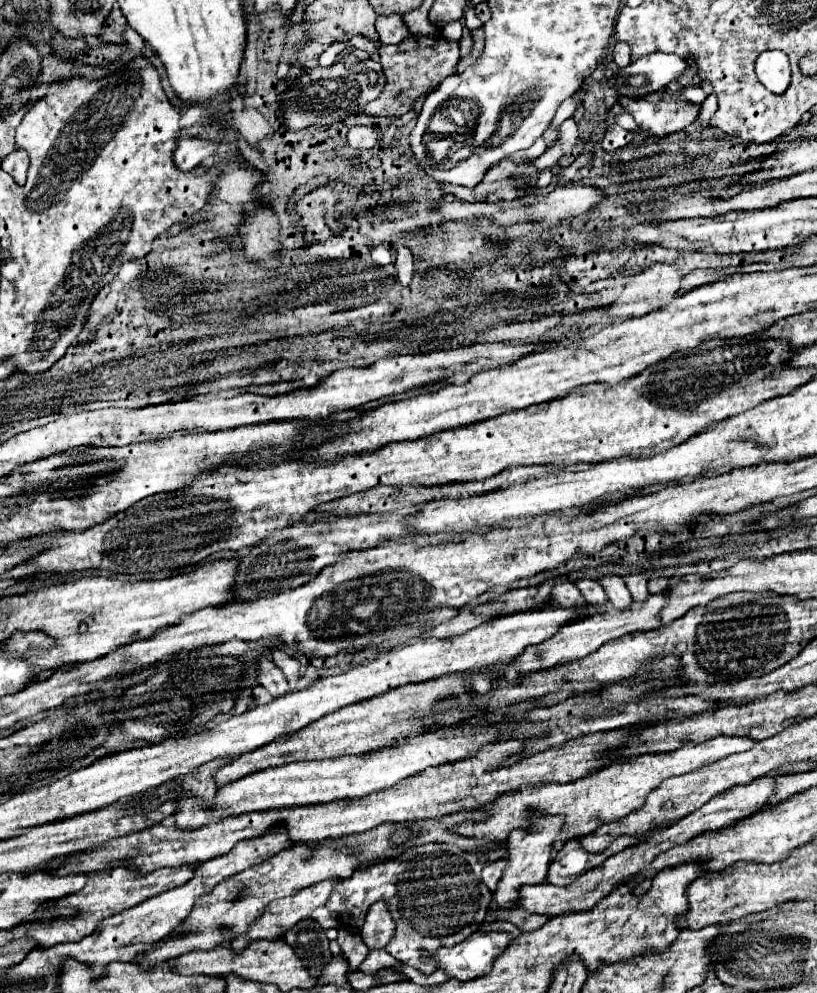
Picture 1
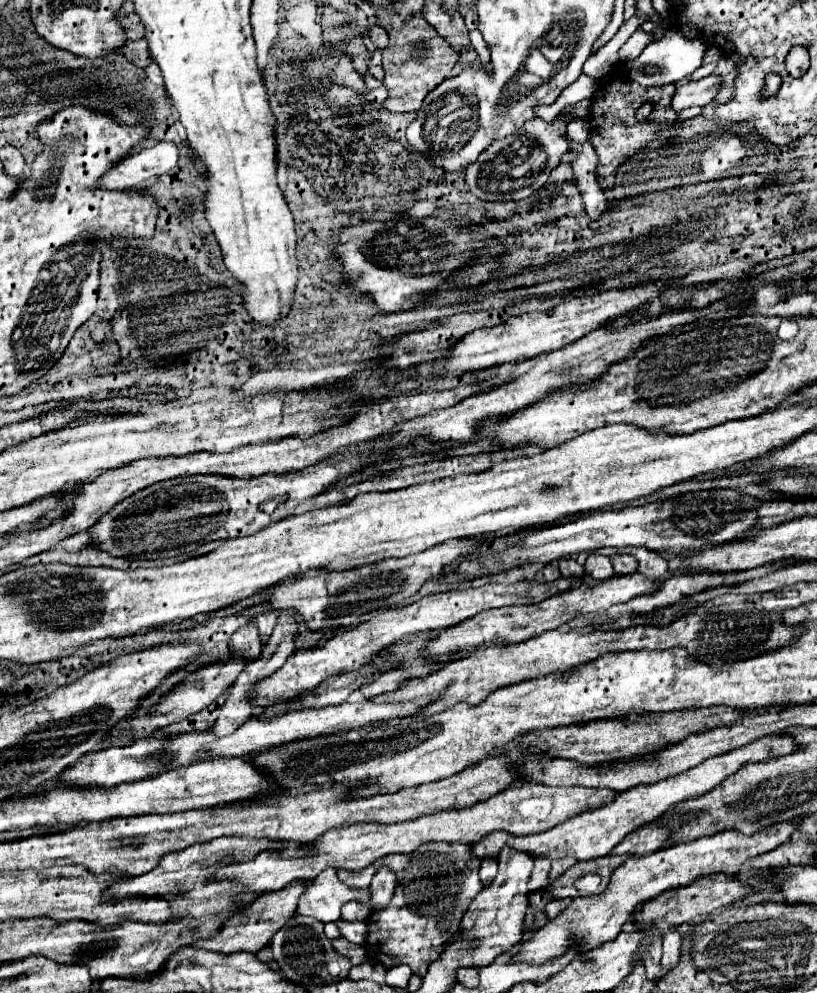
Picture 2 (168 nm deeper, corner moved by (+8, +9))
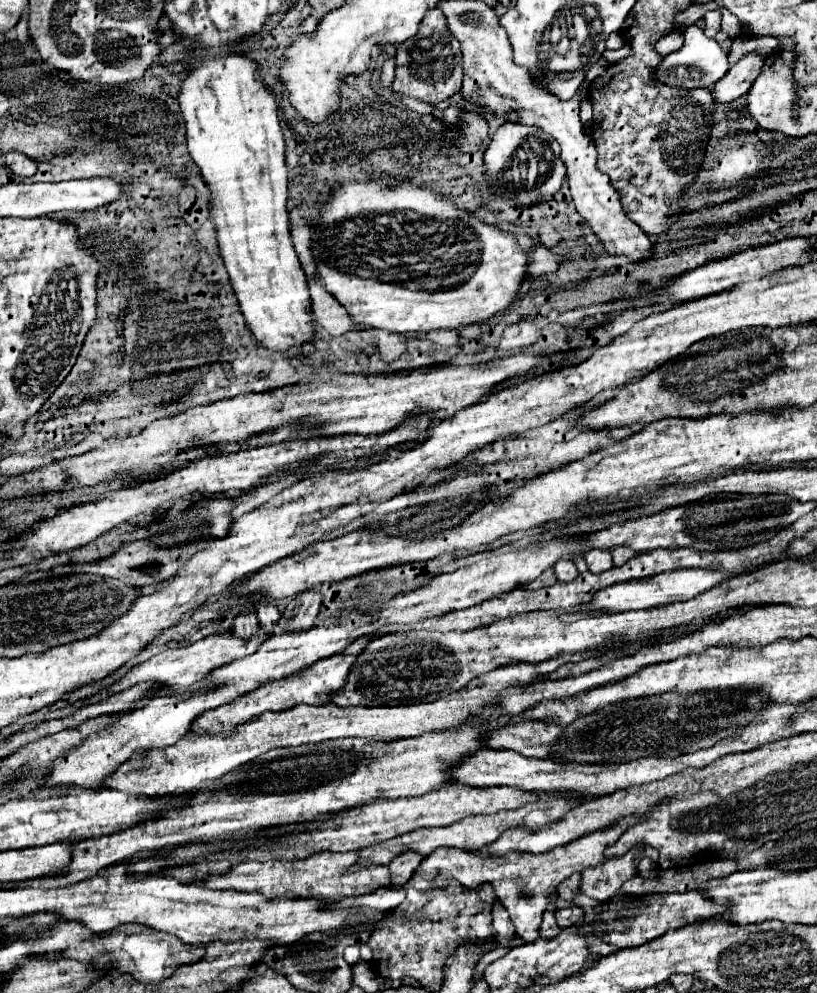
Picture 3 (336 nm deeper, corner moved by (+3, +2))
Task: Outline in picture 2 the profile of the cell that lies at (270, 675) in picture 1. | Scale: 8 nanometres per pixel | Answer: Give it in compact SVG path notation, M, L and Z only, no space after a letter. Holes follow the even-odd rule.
M250 622L243 628L239 628L239 632L233 634L231 648L237 650L237 652L243 652L243 656L247 656L247 660L257 660L262 653L263 646L257 629L256 624Z

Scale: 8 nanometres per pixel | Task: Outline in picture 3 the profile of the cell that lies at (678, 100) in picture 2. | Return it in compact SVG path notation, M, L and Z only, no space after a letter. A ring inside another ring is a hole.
M756 53L742 57L726 73L726 77L722 77L720 83L716 83L716 87L712 91L716 103L732 103L732 101L744 97L748 93L748 87L752 87L752 79L756 79L756 75L760 73L764 59L766 59L766 55L756 55Z

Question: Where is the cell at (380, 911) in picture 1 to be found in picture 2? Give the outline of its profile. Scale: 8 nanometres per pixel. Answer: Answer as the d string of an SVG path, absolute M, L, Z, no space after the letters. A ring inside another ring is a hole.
M383 868L379 870L375 876L373 876L373 882L369 886L369 900L367 900L367 906L371 908L371 912L377 912L381 910L385 904L389 904L389 900L393 898L393 890L395 890L395 884L397 884L397 876Z

